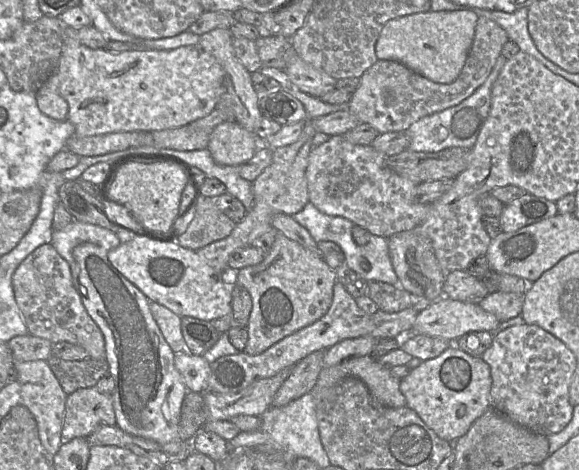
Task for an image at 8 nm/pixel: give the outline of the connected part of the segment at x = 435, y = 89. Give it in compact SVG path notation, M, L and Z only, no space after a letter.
M478 17L473 42L461 73L449 84L436 83L393 60L378 59L360 77L360 83L348 103L348 110L361 123L370 124L379 134L407 131L419 119L456 106L470 97L487 79L509 40L496 22Z

